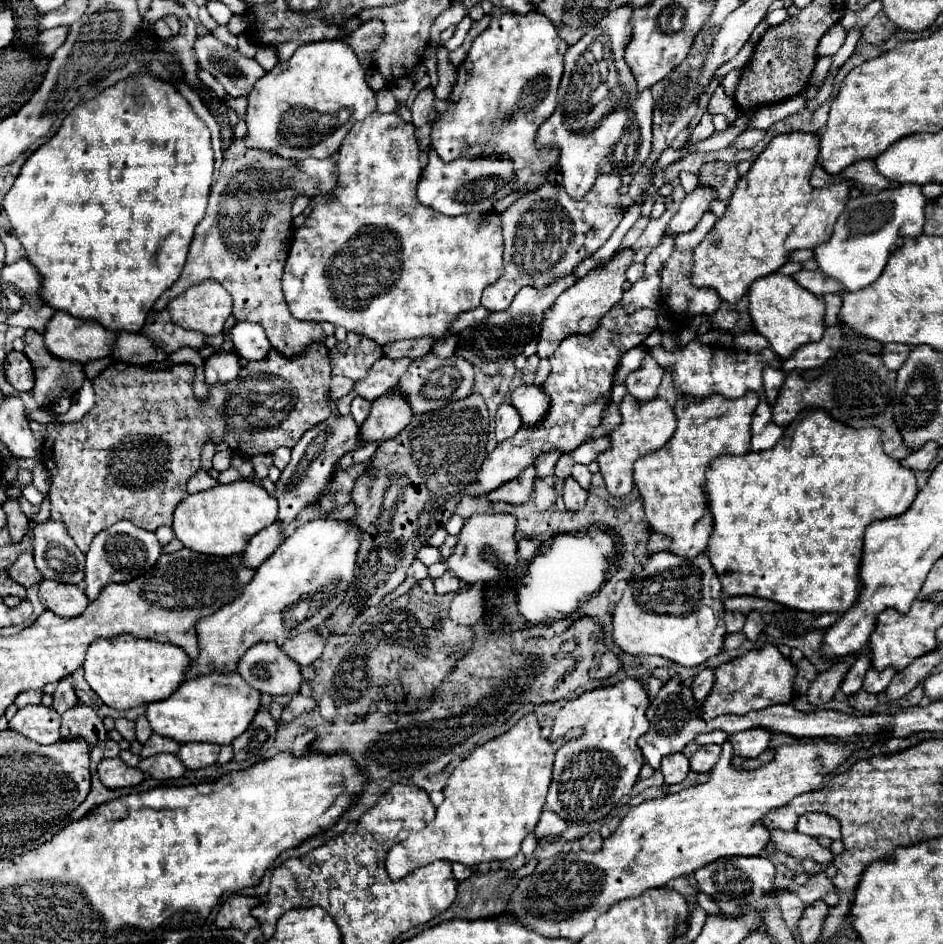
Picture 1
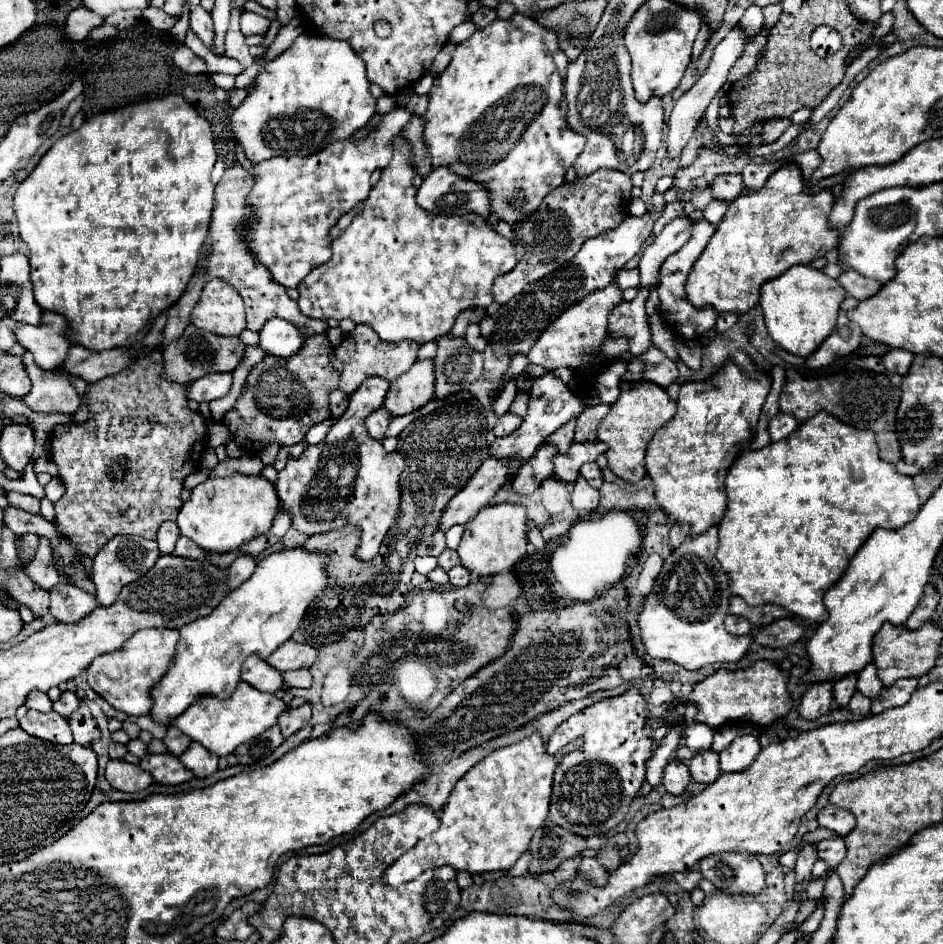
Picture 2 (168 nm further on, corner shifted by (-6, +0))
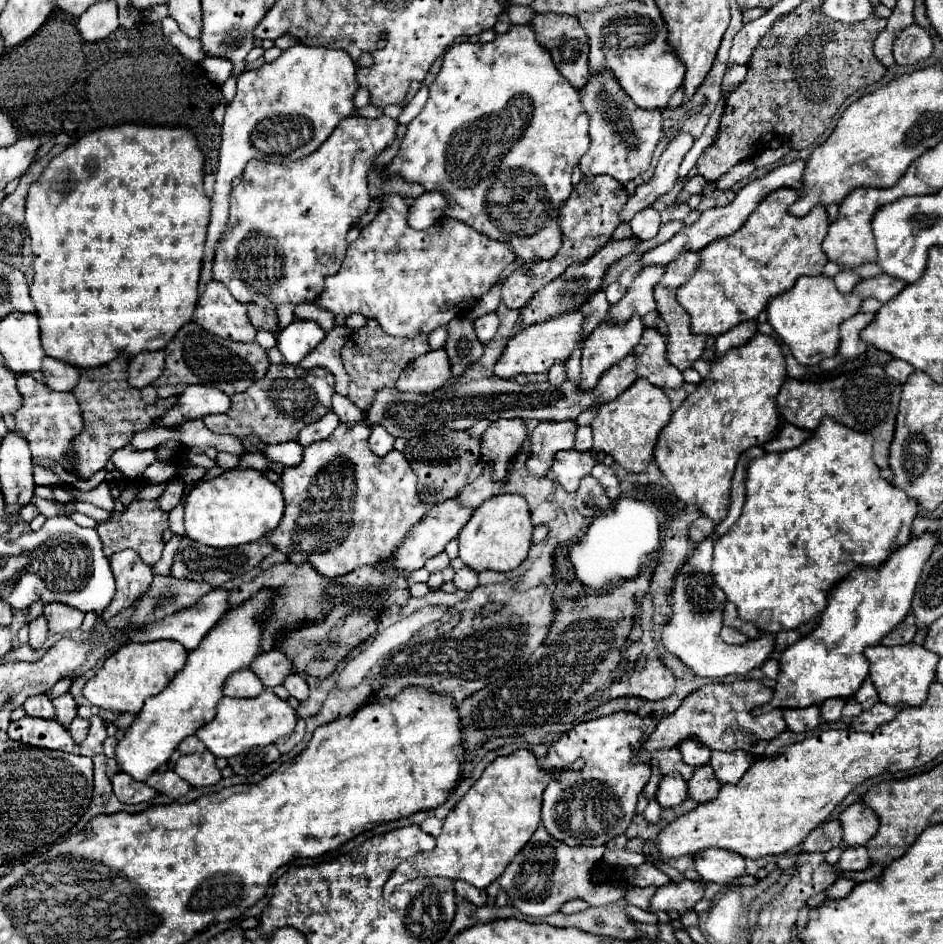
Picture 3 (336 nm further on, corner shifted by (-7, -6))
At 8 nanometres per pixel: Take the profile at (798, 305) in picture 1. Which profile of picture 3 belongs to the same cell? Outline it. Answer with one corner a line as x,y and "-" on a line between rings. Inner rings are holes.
802,275
798,283
768,303
768,321
780,339
790,347
792,355
802,365
816,365
822,359
834,357
840,345
840,325
860,311
862,297
856,293
842,295
832,277

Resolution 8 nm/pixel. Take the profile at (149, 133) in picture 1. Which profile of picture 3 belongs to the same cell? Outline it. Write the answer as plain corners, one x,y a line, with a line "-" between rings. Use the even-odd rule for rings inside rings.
118,125
96,129
74,145
68,145
60,155
56,155
38,183
30,187
26,197
26,225
32,239
34,253
34,281
30,285
30,297
36,305
36,315
40,321
40,339
48,357
66,361
68,365
80,369
92,369
108,365
120,355
136,357
142,351
160,351
166,343
178,333
184,323
190,323
194,317
198,301
198,281
204,259
204,241
210,223
210,199
204,193
204,157
198,149
196,137
192,131
182,127
150,127
150,125

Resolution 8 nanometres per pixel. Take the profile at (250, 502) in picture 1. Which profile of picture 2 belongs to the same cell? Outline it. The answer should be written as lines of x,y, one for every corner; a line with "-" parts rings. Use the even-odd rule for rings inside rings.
233,475
233,477
209,477
193,489
189,501
183,503
177,525
181,535
195,541
207,553
231,553
247,541
267,533
273,525
273,517
279,509
279,495
275,485
257,475

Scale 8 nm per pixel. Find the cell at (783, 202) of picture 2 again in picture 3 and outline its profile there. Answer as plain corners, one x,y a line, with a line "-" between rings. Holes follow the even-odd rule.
794,189
770,193
730,237
704,247
696,273
676,291
676,301
688,311
692,333
722,335
742,321
756,319
768,301
788,291
800,275
822,273
828,263
822,241
828,233
824,207
814,207
806,217
790,217
786,211
798,199

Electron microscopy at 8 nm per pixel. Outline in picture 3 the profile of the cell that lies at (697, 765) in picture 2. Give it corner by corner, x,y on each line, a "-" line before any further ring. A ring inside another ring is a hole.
702,765
694,769
692,779
688,781
688,793
694,801
706,803
712,801
718,795
720,783
714,779
714,771
710,771
710,765

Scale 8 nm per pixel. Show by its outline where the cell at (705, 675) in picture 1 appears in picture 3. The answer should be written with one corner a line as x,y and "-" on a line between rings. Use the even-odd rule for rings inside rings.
682,743
680,753
682,753
682,761
686,765
698,767
698,765
706,765
708,763
712,751
706,751
706,747
694,747
694,743

